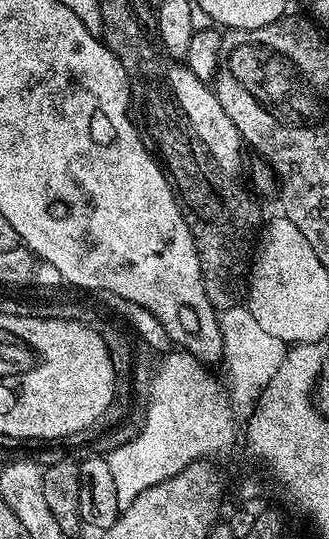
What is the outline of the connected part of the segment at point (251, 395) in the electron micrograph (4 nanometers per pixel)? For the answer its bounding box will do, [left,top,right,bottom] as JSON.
[219,306,287,414]

